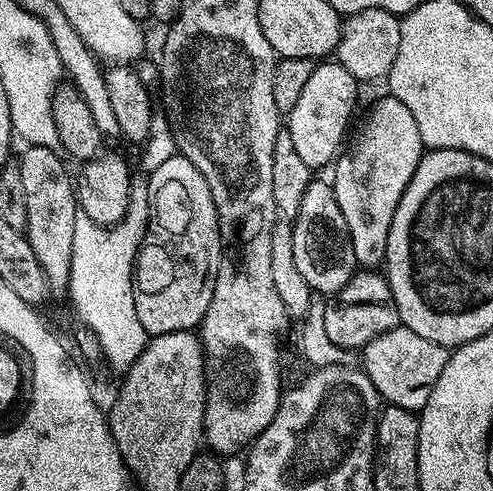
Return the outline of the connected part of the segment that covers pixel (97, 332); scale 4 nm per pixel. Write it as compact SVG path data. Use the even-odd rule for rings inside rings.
M145 187L133 189L128 210L118 224L97 224L81 210L76 214L68 297L70 296L70 304L82 323L81 327L96 338L101 359L106 359L118 374L125 373L132 366L132 362L140 358L148 339L136 314L134 265L149 226L150 197Z

